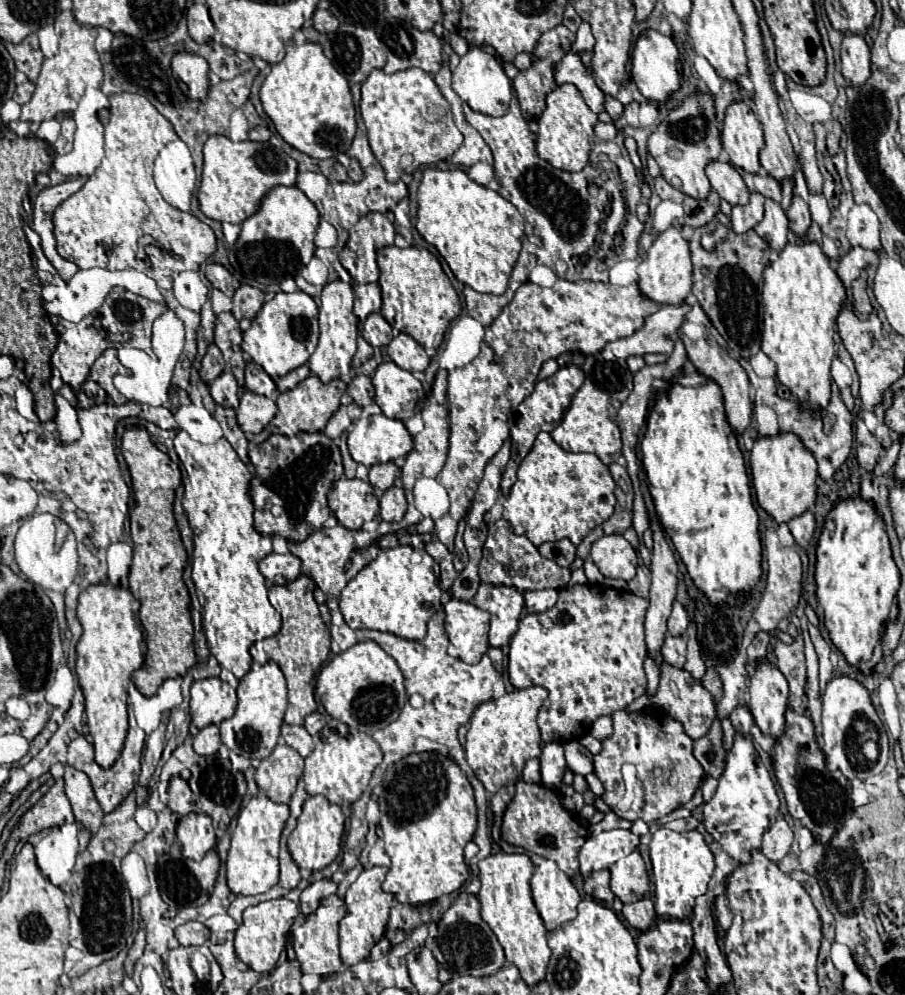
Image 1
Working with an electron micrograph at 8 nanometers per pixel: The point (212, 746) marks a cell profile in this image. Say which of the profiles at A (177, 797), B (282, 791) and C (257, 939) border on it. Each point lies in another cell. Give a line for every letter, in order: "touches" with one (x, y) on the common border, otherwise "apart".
A: apart
B: apart
C: apart

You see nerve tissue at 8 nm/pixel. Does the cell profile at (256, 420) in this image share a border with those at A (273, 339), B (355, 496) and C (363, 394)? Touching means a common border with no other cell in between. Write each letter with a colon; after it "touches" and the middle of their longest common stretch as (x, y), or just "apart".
A: apart
B: apart
C: apart

